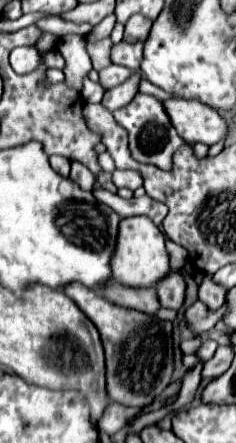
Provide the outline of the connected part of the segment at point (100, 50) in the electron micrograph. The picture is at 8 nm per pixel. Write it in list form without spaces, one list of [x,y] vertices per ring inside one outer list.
[[[100,39],[100,41],[86,41],[86,51],[92,59],[92,67],[96,71],[108,67],[112,61],[110,61],[110,47],[112,47],[112,41],[110,39]]]

